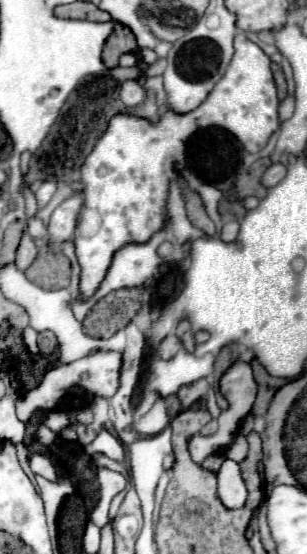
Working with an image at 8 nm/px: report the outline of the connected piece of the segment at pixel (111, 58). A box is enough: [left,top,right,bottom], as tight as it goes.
[103,25,139,69]

